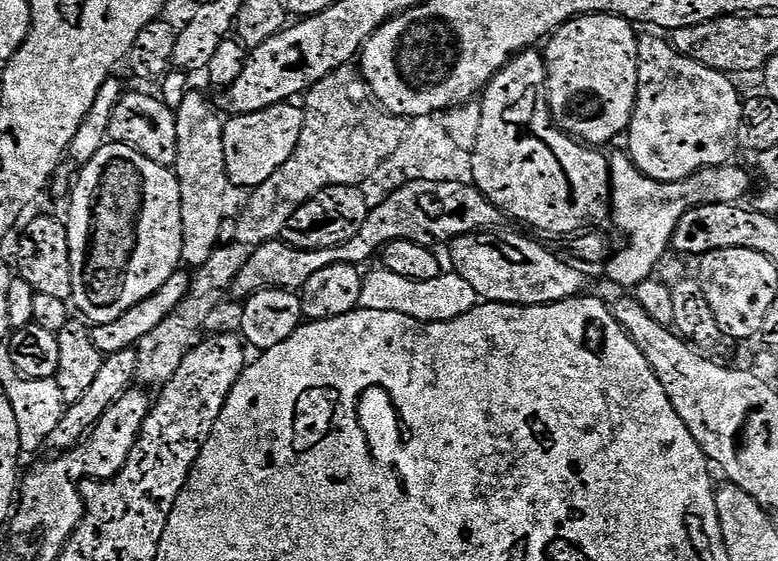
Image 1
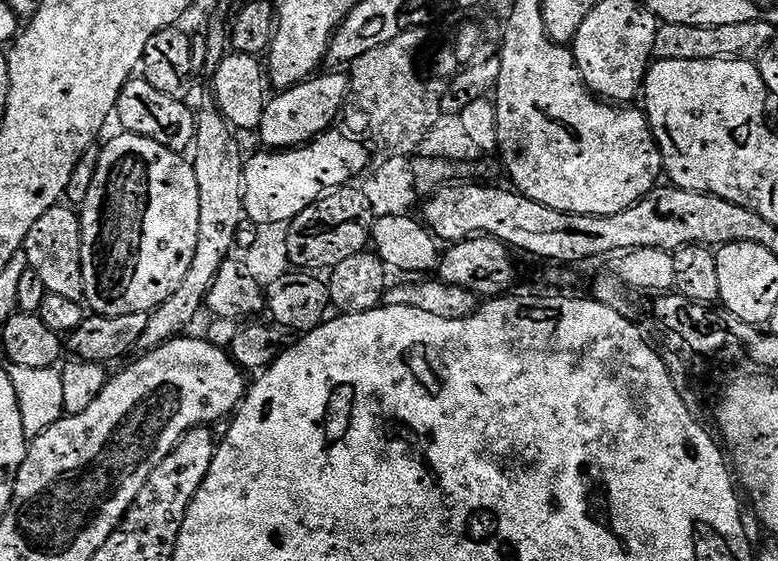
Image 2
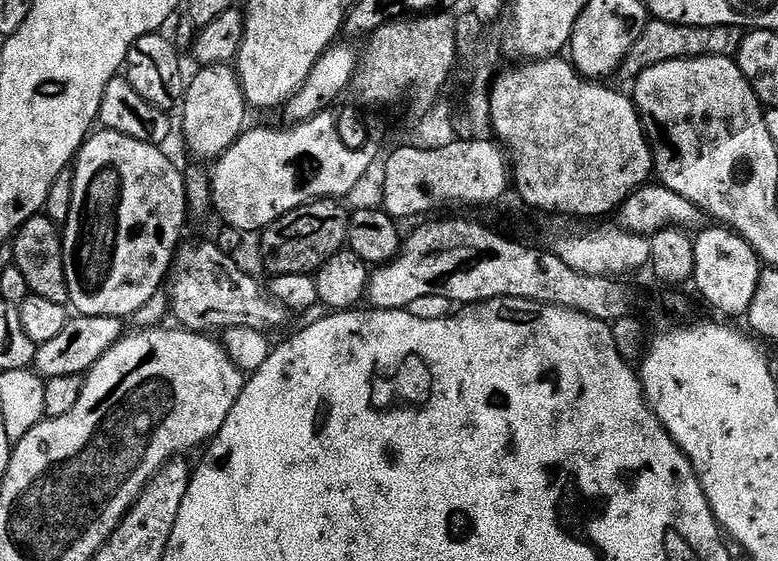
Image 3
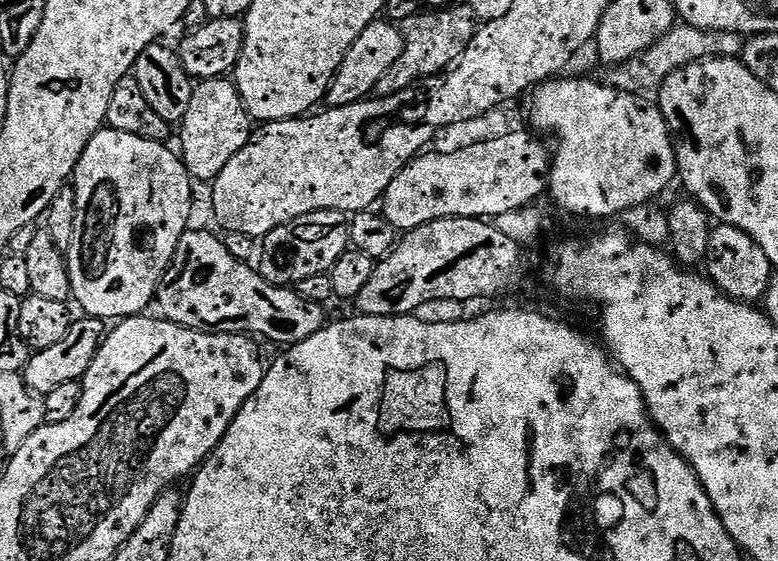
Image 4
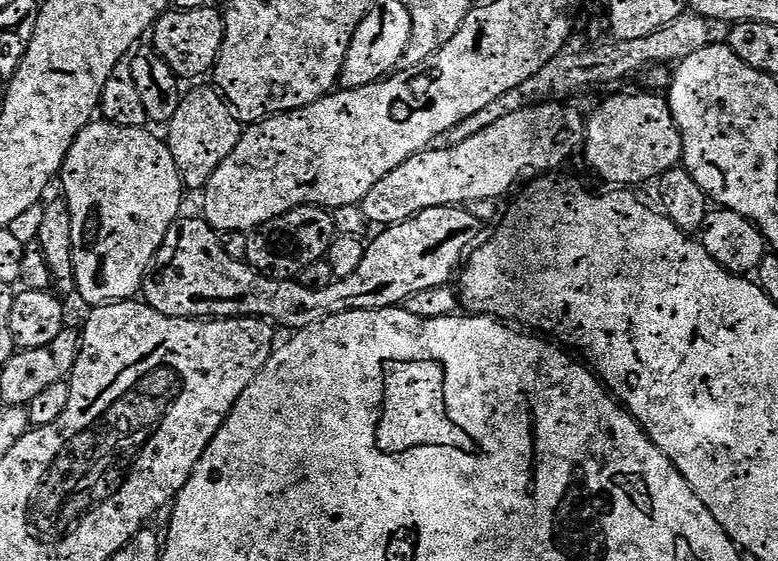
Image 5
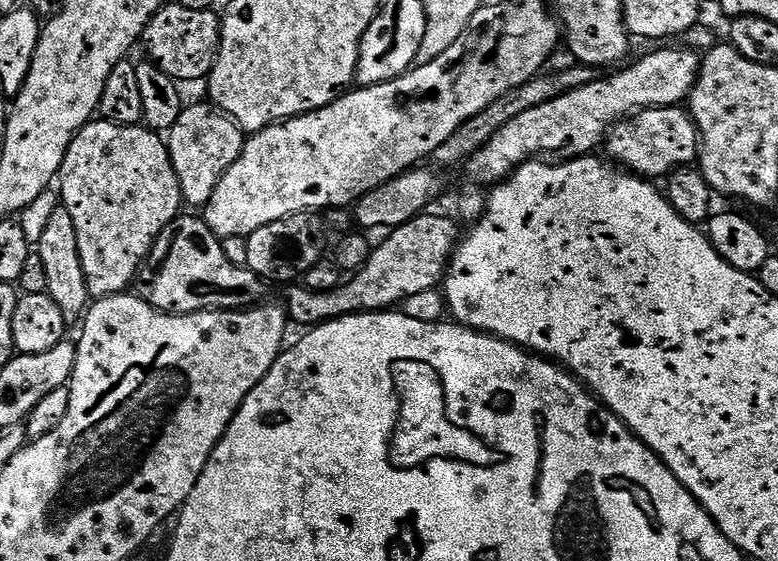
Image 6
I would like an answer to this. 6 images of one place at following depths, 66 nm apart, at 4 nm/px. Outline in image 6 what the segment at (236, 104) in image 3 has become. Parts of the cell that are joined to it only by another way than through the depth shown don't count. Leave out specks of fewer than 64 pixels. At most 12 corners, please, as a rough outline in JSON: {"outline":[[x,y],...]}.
{"outline":[[190,103],[166,143],[185,205],[210,202],[246,134]]}

